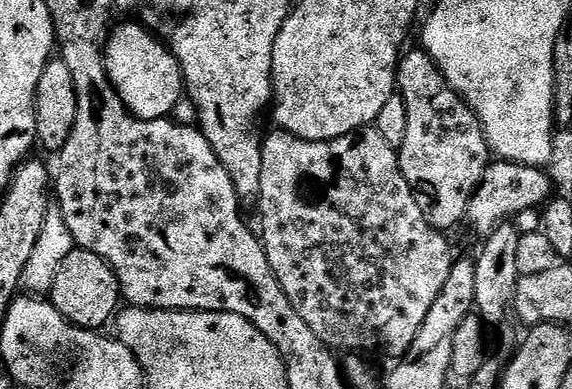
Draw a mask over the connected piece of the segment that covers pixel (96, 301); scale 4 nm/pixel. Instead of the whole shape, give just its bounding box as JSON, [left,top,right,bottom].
[49,248,121,332]

